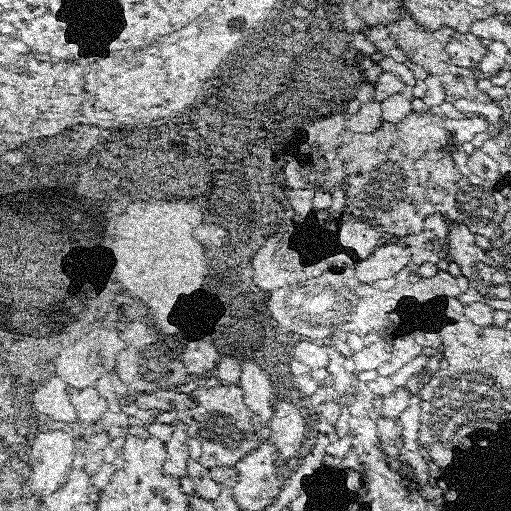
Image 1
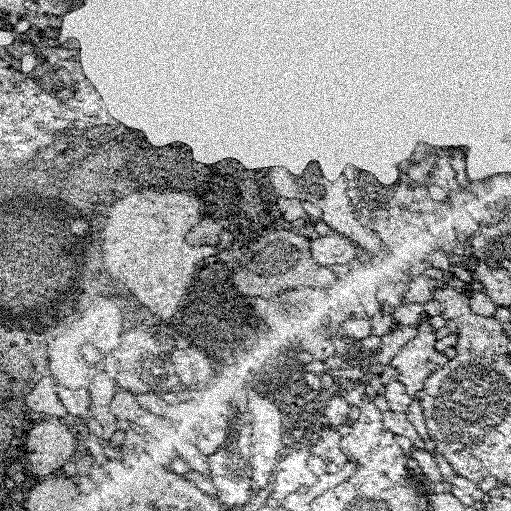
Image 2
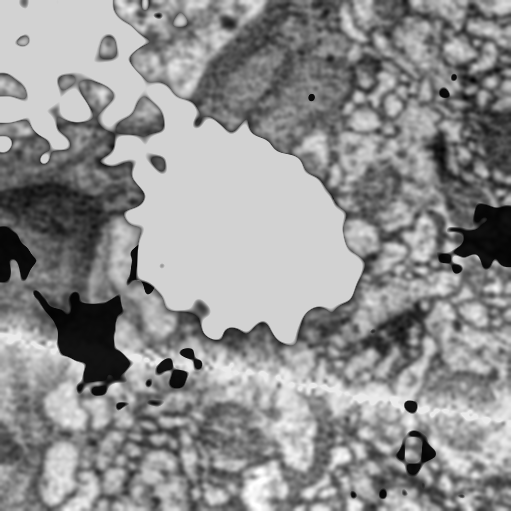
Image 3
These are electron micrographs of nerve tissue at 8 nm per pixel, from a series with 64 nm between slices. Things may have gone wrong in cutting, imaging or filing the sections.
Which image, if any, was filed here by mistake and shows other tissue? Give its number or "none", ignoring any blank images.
none

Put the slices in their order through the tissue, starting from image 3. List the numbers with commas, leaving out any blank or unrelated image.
3, 1, 2

